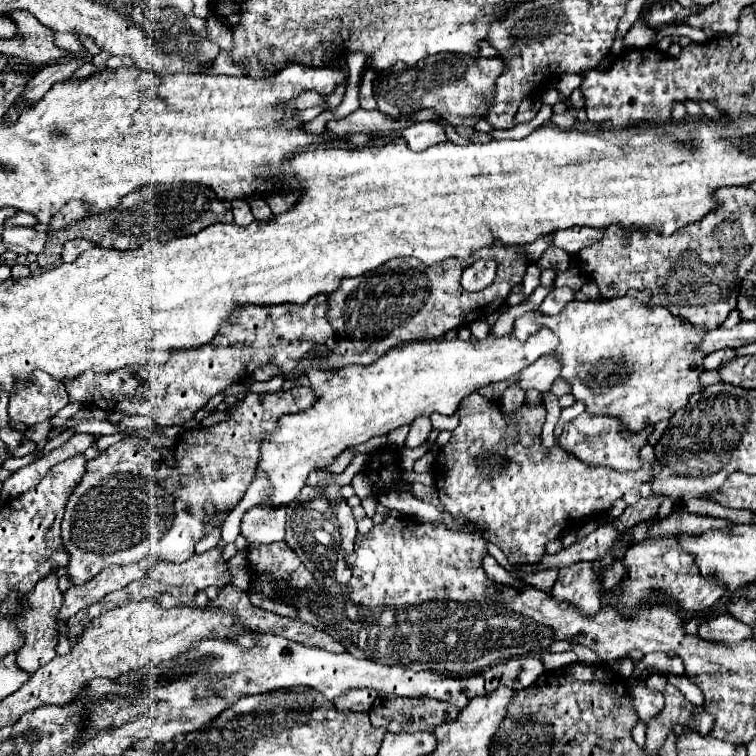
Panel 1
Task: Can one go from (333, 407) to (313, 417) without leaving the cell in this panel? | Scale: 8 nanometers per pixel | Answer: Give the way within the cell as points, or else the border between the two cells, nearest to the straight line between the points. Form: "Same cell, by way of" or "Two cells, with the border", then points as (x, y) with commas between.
Same cell, by way of (324, 417)

